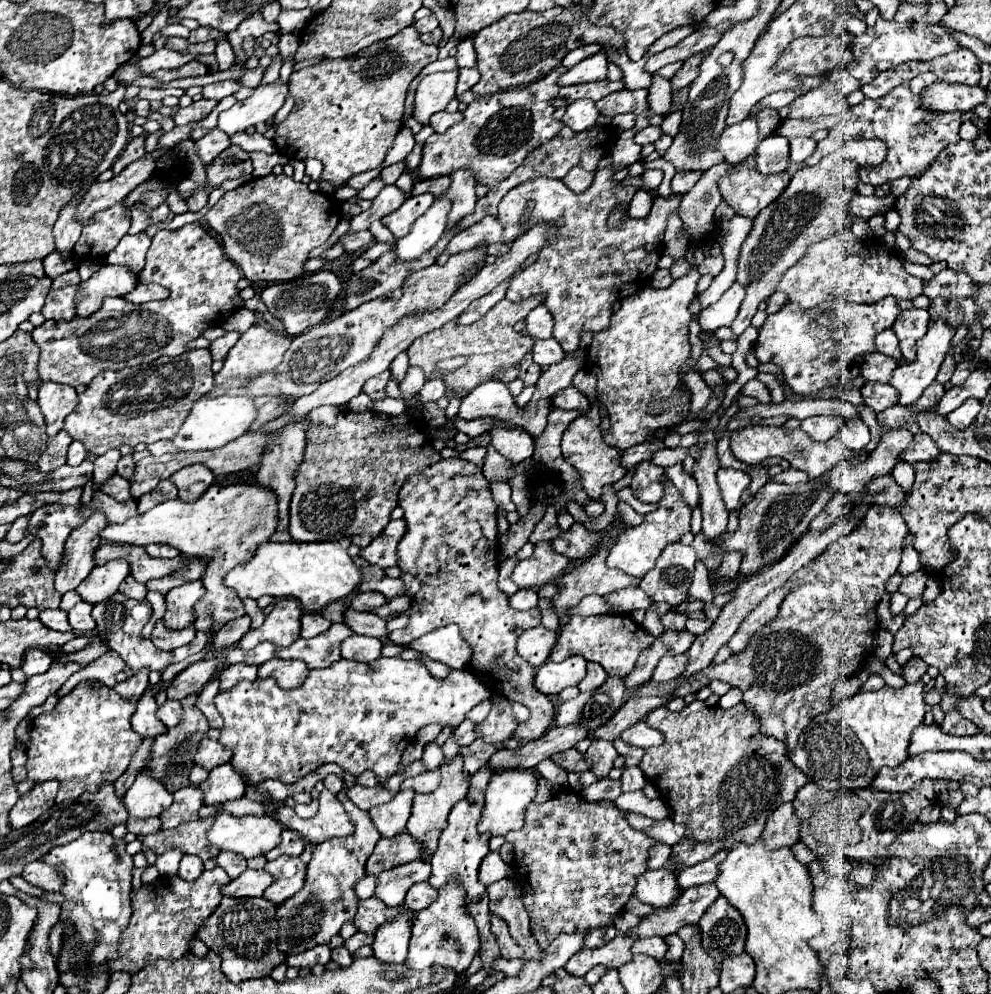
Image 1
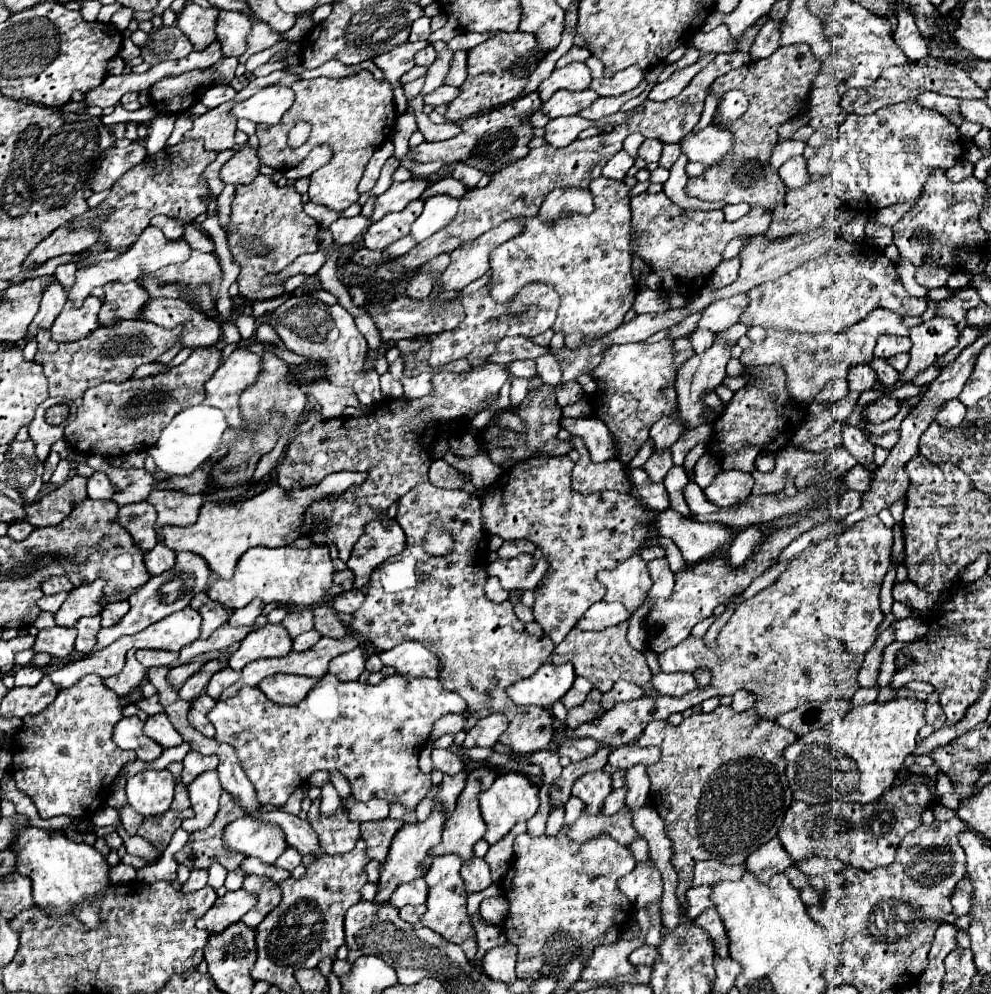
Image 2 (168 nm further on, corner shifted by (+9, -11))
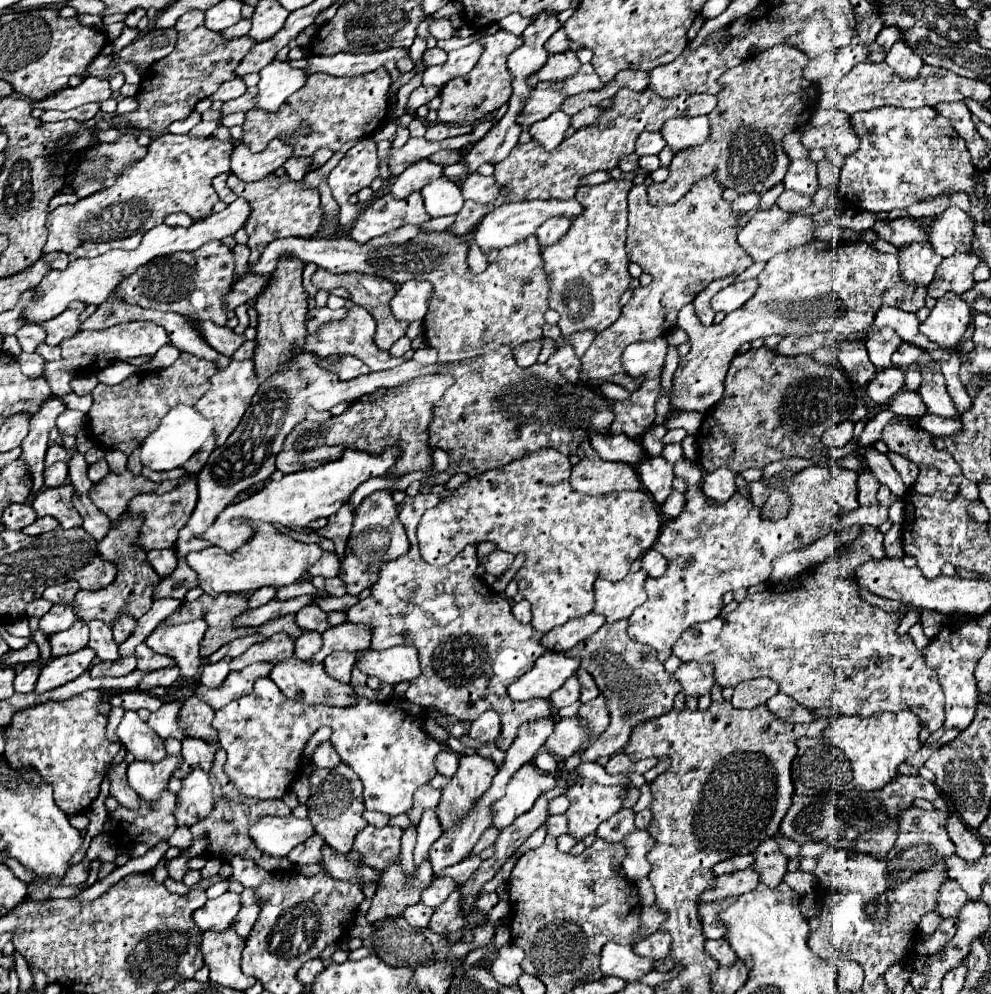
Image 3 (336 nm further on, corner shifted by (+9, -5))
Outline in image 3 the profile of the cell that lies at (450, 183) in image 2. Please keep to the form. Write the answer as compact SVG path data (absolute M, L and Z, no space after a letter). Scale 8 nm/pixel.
M480 173L466 175L460 183L464 199L472 199L478 203L488 203L498 197L498 185L494 183L494 177L484 177Z

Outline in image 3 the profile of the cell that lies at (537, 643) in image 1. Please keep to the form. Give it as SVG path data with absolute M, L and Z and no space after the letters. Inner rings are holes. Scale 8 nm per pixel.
M540 449L504 467L490 469L482 475L472 477L468 483L464 483L452 495L448 495L440 505L428 509L422 515L418 523L418 545L422 559L432 565L446 565L466 545L494 541L502 551L526 553L526 563L518 571L516 581L518 591L532 605L534 629L538 629L540 633L548 633L550 629L560 627L570 619L590 613L594 607L594 581L598 577L620 581L630 571L632 561L654 545L662 527L662 517L658 505L650 501L650 495L642 489L606 493L602 497L576 493L570 485L570 471L572 463L566 455L562 455L556 449ZM564 505L570 505L572 511L564 513Z

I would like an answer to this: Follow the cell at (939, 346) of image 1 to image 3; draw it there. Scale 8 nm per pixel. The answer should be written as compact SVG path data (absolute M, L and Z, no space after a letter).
M946 293L936 301L930 317L920 323L920 333L924 333L936 345L948 347L956 345L970 323L970 305L966 305L956 293Z

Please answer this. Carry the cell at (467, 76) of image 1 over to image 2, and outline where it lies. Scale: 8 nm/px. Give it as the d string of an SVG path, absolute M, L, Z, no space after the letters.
M444 85L444 87L438 87L438 89L434 89L432 93L428 93L426 97L424 97L424 103L426 105L448 105L452 99L456 99L458 97L458 91L460 89L456 89L456 87L450 87L450 85Z

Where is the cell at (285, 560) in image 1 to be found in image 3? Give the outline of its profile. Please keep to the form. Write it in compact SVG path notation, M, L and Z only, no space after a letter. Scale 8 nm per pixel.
M258 523L256 533L234 553L226 553L220 547L208 547L186 557L188 565L198 573L204 593L218 597L220 593L252 593L260 587L286 587L306 579L308 569L322 557L324 549L316 543L302 543L278 531L272 523Z

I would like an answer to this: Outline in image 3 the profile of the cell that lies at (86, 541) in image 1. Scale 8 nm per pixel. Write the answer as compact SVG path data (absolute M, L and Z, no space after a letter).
M40 597L40 599L34 599L34 601L30 601L30 605L26 607L26 615L28 617L32 617L32 615L36 615L36 617L42 617L44 613L48 613L50 611L50 601L46 601L44 597Z

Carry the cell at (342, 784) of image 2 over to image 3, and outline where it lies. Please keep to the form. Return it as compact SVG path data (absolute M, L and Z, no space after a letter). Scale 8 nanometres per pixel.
M324 741L324 743L320 743L318 749L314 751L314 755L312 755L312 763L314 763L316 767L330 769L330 767L334 767L334 765L340 763L340 757L338 757L338 753L330 747L330 743Z

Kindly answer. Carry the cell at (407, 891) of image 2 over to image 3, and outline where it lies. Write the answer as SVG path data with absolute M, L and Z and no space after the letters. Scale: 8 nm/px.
M434 877L432 883L422 889L422 895L420 895L420 901L424 905L430 905L430 907L436 907L440 905L442 901L448 899L448 895L456 889L456 881L450 879L450 877Z

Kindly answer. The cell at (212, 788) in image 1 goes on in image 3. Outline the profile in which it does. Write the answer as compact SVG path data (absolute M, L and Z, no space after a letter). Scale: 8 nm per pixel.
M194 769L182 783L182 791L178 793L176 821L180 827L190 827L212 813L214 787L210 783L210 775L204 769Z

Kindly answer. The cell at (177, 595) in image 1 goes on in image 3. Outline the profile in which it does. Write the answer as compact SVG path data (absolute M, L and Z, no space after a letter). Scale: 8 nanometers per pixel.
M166 617L146 639L146 645L158 653L174 657L176 665L182 669L182 677L194 677L200 667L198 649L204 631L206 631L204 619L194 619L178 625L170 617Z

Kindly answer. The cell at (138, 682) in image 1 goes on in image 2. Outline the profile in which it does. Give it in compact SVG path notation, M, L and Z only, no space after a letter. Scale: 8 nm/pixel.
M126 655L126 667L116 675L106 677L104 685L110 687L112 691L116 691L116 695L122 697L122 695L130 693L134 687L138 687L138 683L144 677L144 671L146 669L136 661L136 657L128 657Z

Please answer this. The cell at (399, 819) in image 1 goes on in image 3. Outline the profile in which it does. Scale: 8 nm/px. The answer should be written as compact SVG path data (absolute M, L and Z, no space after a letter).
M368 825L354 839L354 849L362 855L366 865L370 865L372 869L382 871L382 869L386 869L390 859L398 859L398 855L400 855L400 837L402 837L400 827Z

